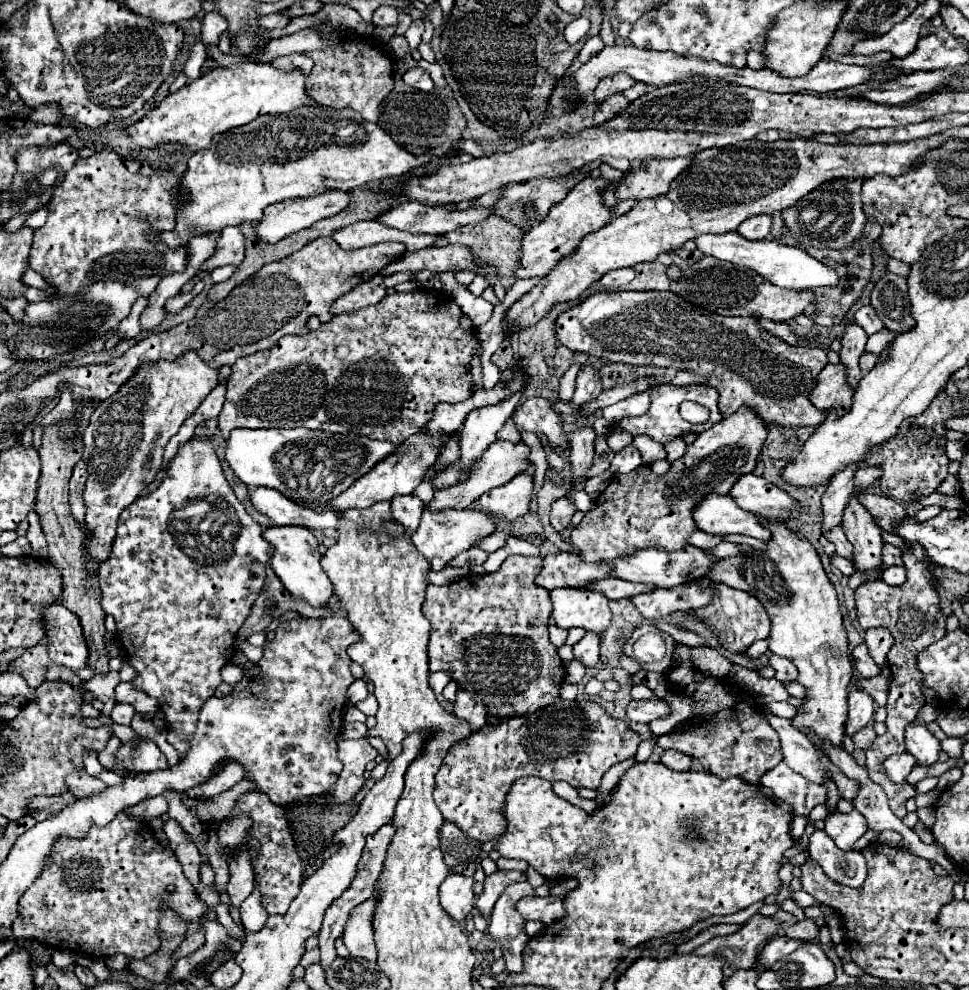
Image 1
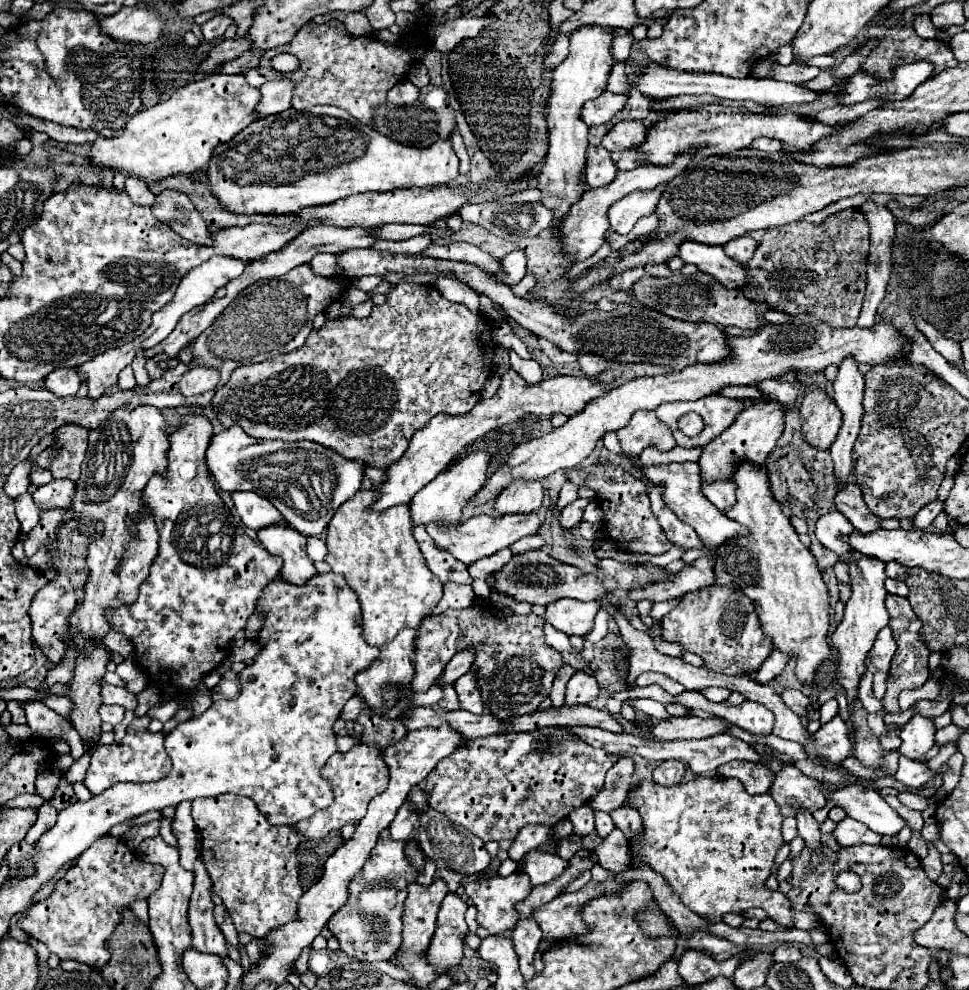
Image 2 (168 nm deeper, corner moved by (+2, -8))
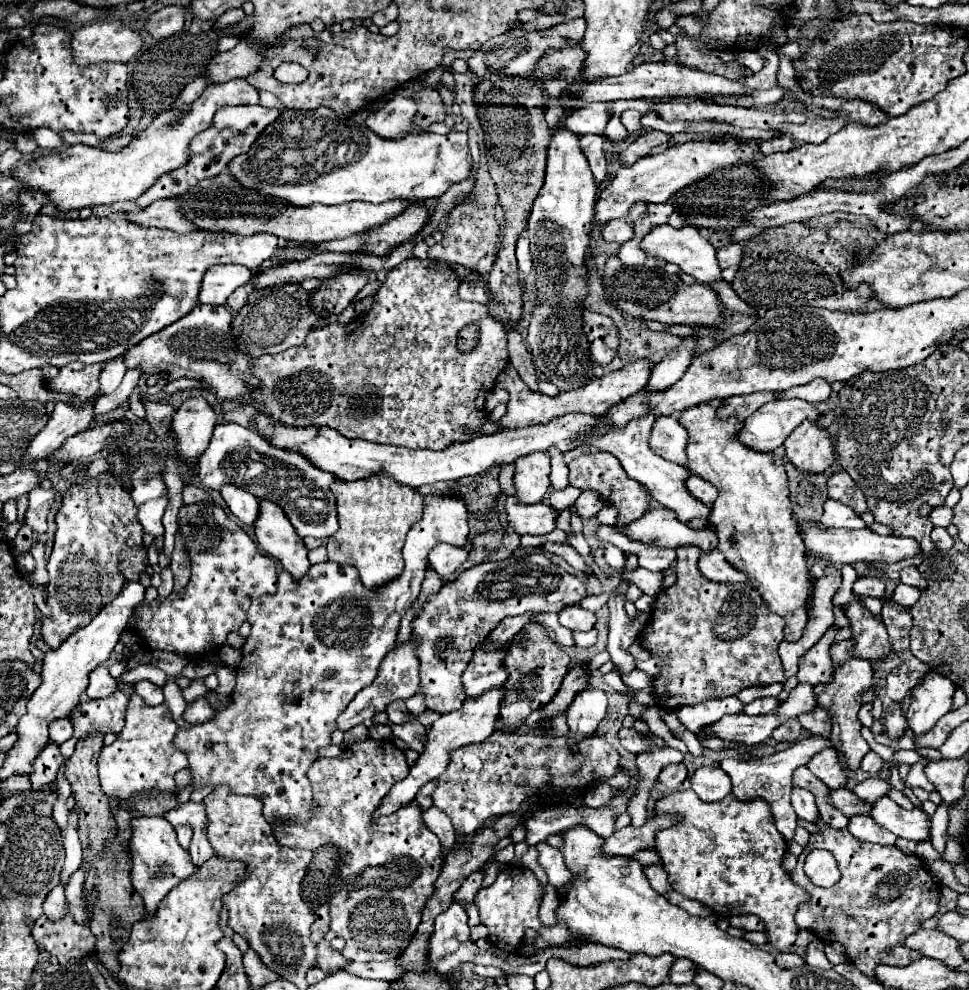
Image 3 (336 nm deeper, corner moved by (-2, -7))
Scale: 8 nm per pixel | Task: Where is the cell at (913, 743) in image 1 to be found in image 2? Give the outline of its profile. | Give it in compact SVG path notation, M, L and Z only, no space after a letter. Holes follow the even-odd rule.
M920 714L912 716L910 722L900 730L900 754L910 760L922 760L926 752L934 746L934 734L936 728L930 718L924 718Z

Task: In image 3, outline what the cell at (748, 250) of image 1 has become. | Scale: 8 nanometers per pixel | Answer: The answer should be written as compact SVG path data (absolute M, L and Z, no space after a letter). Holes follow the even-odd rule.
M660 225L660 227L652 229L642 239L640 247L652 259L660 259L660 261L678 265L684 273L692 275L698 283L710 283L710 281L720 279L720 267L718 267L718 259L716 259L716 249L710 245L710 241L706 237L700 235L700 231L696 227L674 229L672 225Z

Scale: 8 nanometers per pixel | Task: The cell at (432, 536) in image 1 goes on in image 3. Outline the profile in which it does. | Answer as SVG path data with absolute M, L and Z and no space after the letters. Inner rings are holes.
M514 495L506 499L506 515L508 523L520 533L530 535L546 535L556 529L556 517L558 511L554 511L546 503L536 505L524 505Z

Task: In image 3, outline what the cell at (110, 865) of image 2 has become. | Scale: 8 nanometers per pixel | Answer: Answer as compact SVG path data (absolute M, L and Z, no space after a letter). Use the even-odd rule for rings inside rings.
M68 911L64 919L50 923L44 915L34 923L32 935L38 945L42 945L50 955L54 955L60 965L66 965L70 959L80 959L88 953L94 953L96 937L90 931L90 925L78 925Z

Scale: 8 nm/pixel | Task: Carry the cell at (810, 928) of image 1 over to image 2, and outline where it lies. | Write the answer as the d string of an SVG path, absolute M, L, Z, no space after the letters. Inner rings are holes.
M780 944L774 950L776 962L796 962L800 958L802 958L802 952L800 952L800 946L796 946L796 944Z

